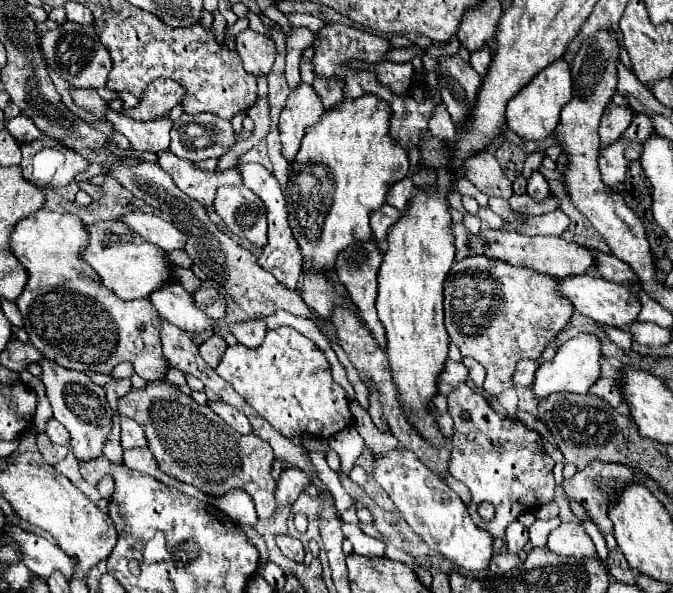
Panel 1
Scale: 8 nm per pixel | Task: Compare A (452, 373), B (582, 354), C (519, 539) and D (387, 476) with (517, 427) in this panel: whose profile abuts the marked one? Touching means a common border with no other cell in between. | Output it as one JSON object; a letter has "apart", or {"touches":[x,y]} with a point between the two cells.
{"A":{"touches":[454,387]},"B":"apart","C":{"touches":[507,526]},"D":{"touches":[477,524]}}

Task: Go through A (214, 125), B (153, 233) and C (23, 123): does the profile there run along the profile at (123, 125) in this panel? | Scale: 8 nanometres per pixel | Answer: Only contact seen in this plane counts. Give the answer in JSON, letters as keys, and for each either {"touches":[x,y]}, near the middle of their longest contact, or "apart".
{"A":{"touches":[170,128]},"B":"apart","C":"apart"}

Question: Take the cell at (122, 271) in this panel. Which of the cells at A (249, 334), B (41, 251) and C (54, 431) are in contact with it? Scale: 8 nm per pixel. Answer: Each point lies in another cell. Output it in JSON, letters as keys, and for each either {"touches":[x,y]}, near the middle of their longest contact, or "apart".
{"A":"apart","B":{"touches":[100,277]},"C":"apart"}

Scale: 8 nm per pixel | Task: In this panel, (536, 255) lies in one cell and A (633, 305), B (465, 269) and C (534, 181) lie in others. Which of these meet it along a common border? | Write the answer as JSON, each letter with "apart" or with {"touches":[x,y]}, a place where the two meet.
{"A":{"touches":[576,275]},"B":{"touches":[516,264]},"C":"apart"}

